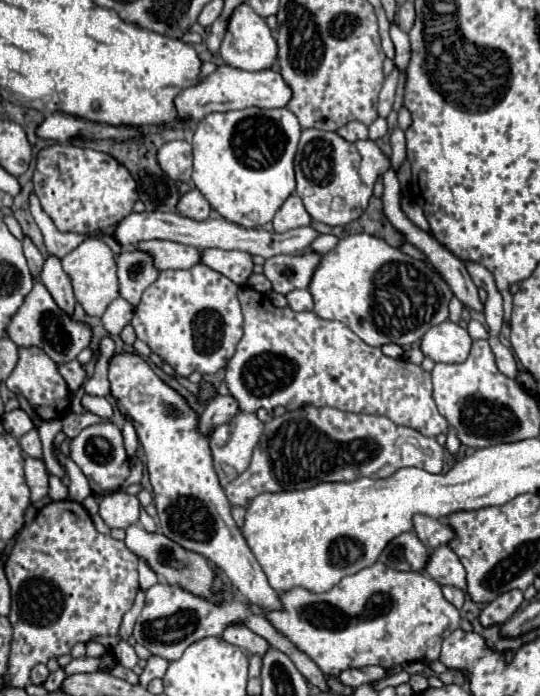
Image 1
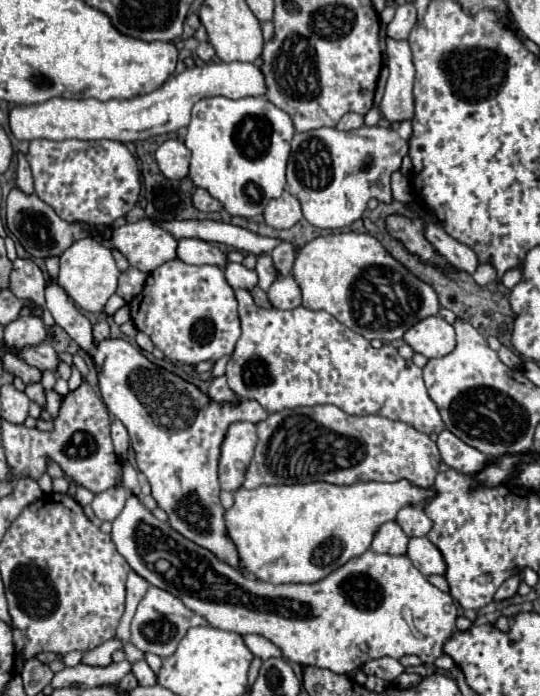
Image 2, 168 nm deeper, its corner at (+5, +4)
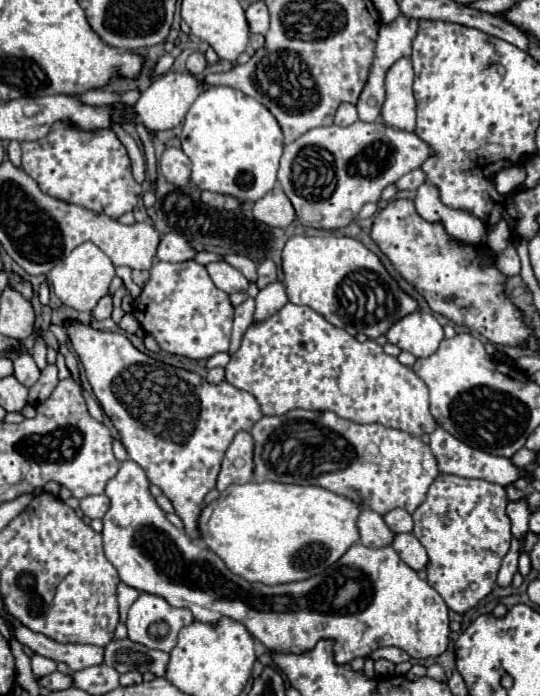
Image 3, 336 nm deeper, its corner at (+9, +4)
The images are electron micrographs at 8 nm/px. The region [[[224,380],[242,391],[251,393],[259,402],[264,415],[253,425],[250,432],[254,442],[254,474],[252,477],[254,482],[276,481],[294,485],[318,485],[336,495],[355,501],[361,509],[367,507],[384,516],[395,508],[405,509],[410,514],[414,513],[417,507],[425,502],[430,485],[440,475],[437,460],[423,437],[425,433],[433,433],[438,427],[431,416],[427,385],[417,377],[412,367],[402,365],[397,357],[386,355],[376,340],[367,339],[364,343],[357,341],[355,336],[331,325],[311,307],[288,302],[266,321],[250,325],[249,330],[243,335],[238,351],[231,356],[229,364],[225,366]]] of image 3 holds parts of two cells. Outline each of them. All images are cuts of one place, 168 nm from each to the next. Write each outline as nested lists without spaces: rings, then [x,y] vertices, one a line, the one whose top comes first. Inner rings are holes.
[[[288,302],[266,321],[249,326],[238,351],[225,366],[224,380],[251,393],[259,402],[264,416],[285,415],[298,408],[332,411],[353,423],[375,423],[422,439],[425,439],[425,433],[433,433],[438,427],[431,416],[427,385],[417,377],[412,367],[402,365],[397,357],[386,355],[376,340],[357,341],[355,336],[331,325],[311,307],[295,303]]]
[[[298,408],[285,415],[263,416],[250,434],[254,442],[254,482],[318,485],[381,516],[395,508],[414,513],[440,475],[425,439],[375,423],[353,423],[332,411]]]

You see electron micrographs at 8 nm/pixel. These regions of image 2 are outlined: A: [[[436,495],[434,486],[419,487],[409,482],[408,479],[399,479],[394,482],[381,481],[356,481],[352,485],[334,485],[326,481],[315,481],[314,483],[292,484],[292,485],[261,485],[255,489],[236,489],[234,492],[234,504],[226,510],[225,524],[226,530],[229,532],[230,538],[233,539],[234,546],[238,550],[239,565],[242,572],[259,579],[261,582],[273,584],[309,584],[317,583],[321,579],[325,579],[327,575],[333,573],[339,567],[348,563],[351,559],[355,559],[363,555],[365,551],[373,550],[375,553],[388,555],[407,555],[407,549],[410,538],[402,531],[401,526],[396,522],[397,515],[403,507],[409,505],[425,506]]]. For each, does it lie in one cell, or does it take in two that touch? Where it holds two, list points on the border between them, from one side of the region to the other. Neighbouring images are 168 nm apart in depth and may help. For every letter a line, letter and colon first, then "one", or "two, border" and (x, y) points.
A: two, border (395, 520), (384, 522), (378, 528), (373, 535), (370, 549)

